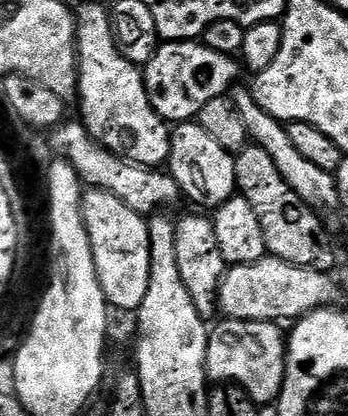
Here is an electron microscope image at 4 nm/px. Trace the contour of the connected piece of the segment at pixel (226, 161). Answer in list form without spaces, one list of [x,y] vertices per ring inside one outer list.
[[[181,123],[172,130],[167,169],[179,183],[185,197],[190,197],[197,204],[194,206],[209,211],[216,211],[238,192],[234,154],[223,151],[223,147],[219,147],[219,143],[215,143],[215,139],[211,139],[211,135],[196,123]]]

